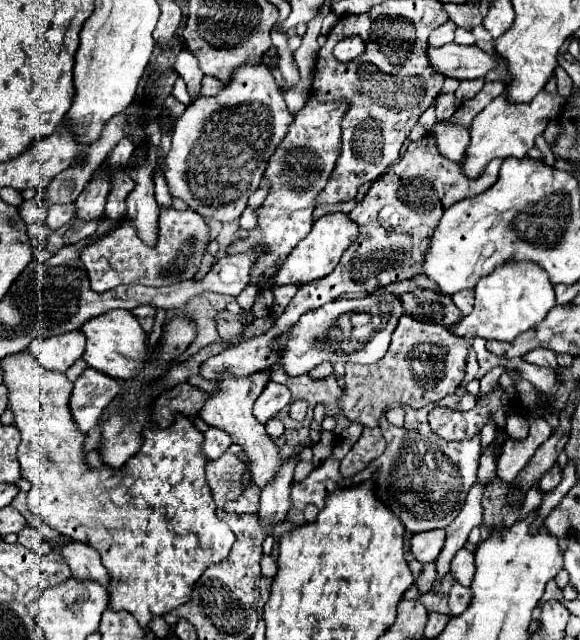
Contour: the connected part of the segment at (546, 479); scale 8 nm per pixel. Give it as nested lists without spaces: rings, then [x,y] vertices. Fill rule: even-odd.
[[[554,463],[554,465],[546,471],[546,475],[542,475],[542,479],[540,479],[540,489],[542,489],[544,493],[548,493],[548,491],[552,491],[552,489],[560,483],[560,479],[562,479],[562,467],[560,467],[558,463]]]

